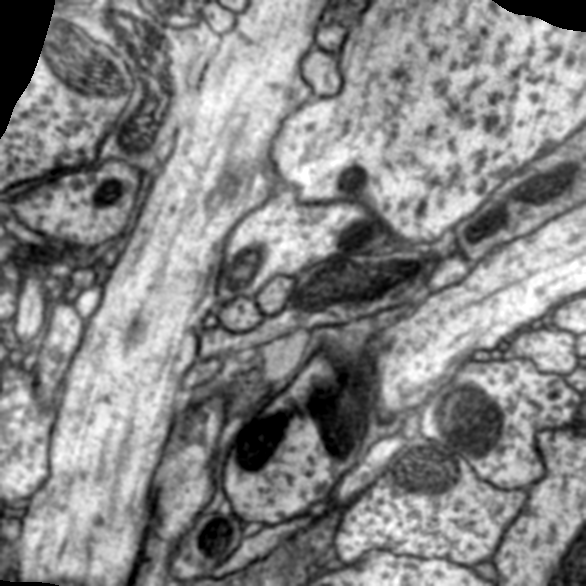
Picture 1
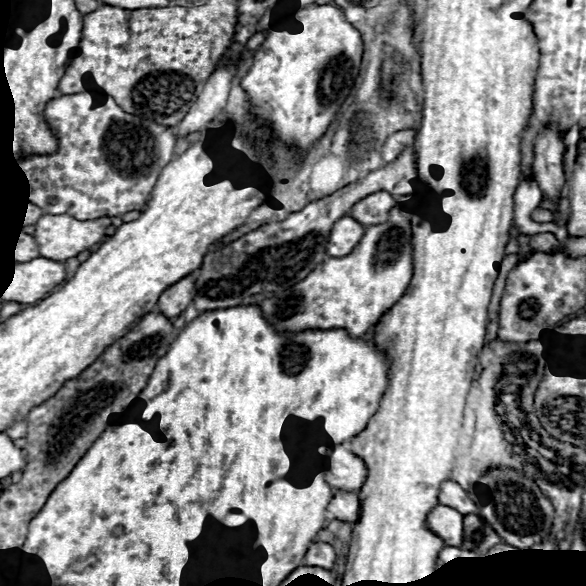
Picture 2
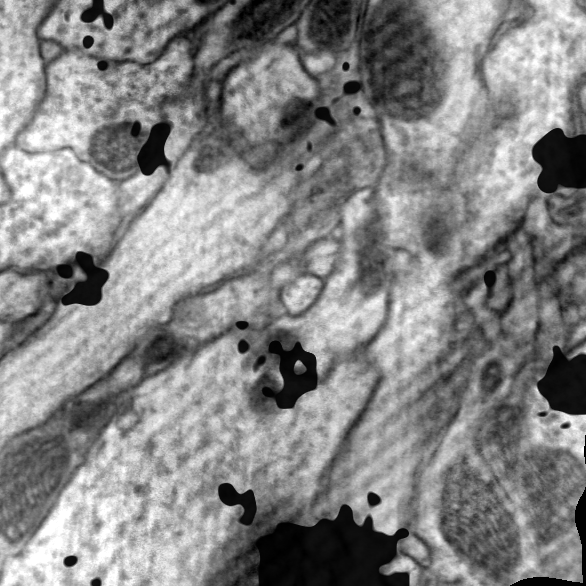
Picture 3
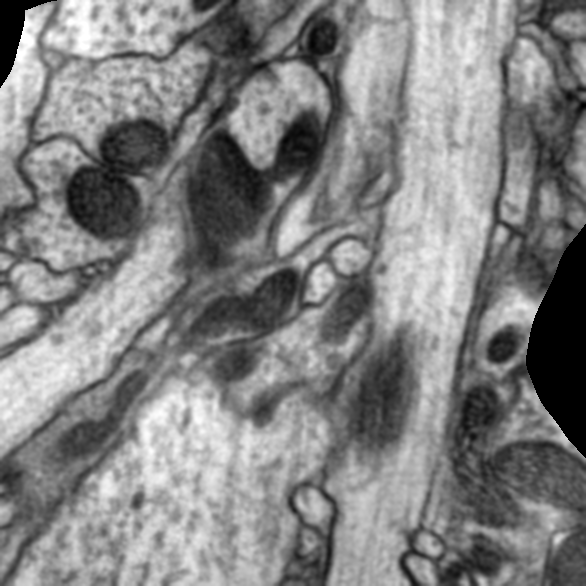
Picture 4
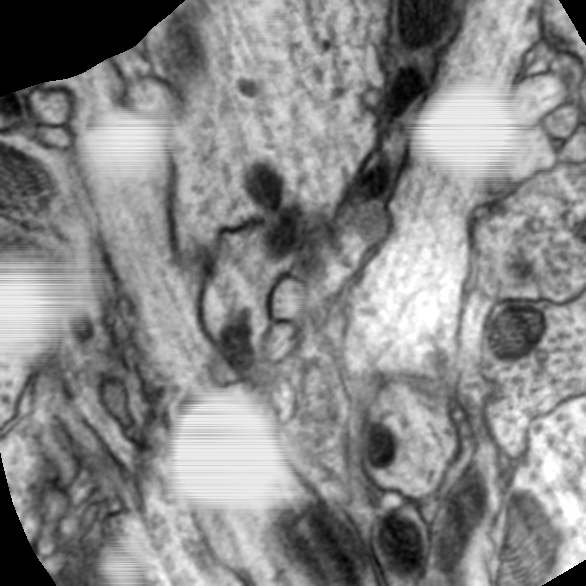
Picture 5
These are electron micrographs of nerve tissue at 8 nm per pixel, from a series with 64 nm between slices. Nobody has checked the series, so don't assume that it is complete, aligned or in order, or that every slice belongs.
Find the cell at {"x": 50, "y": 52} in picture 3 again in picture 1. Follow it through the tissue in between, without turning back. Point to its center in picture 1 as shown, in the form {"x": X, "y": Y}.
{"x": 486, "y": 568}

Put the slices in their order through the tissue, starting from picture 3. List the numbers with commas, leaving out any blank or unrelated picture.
3, 5, 2, 1, 4

